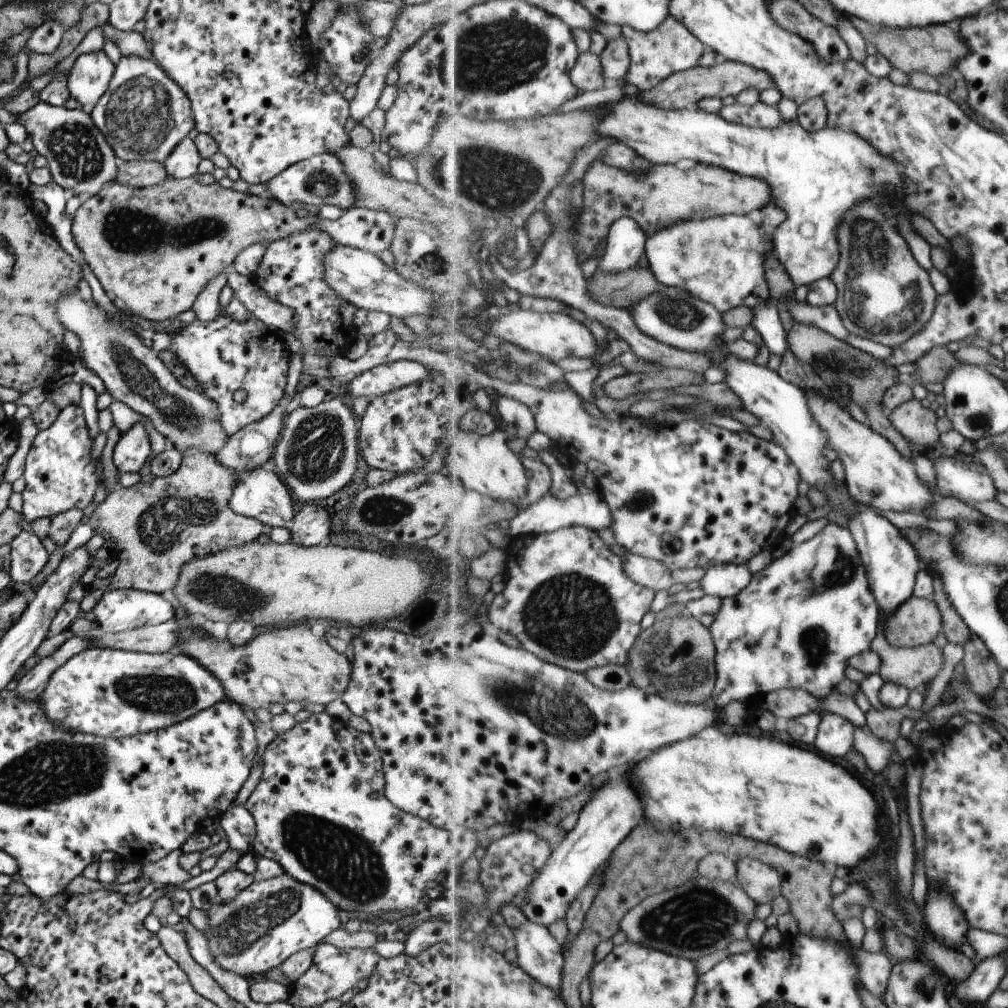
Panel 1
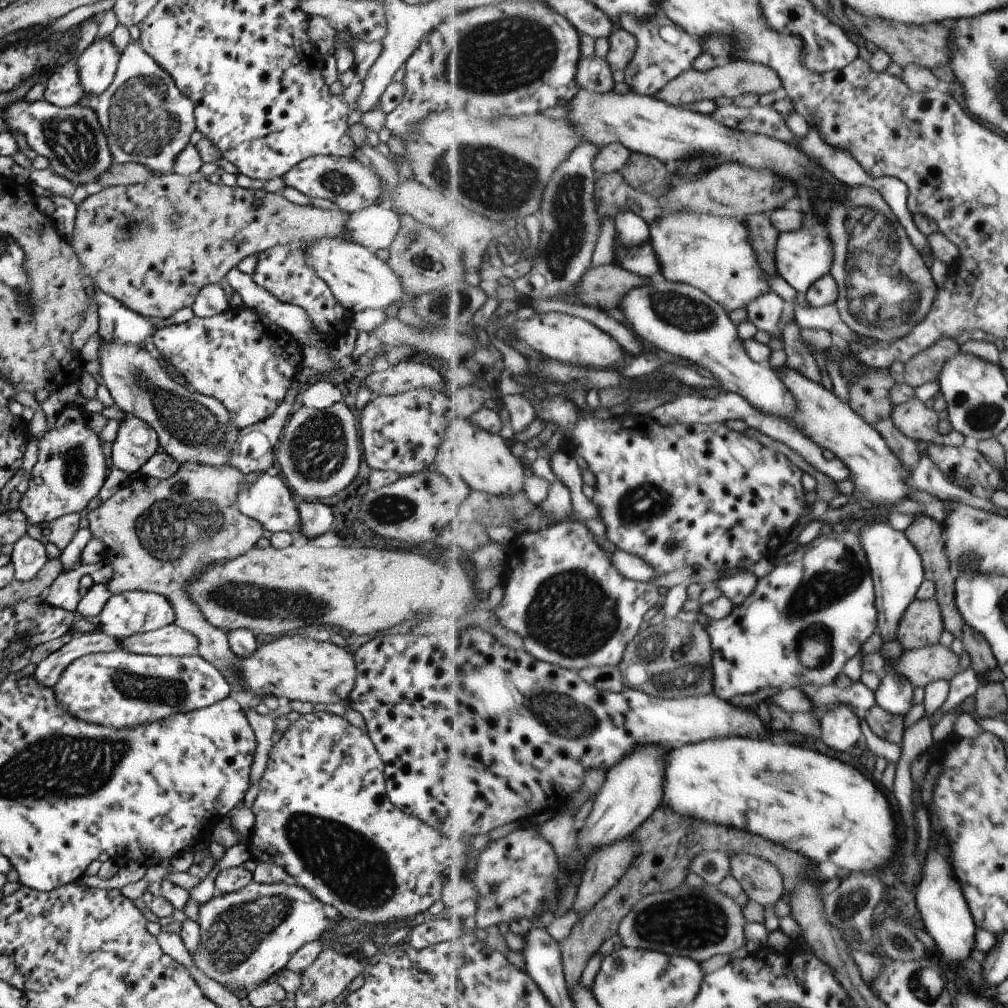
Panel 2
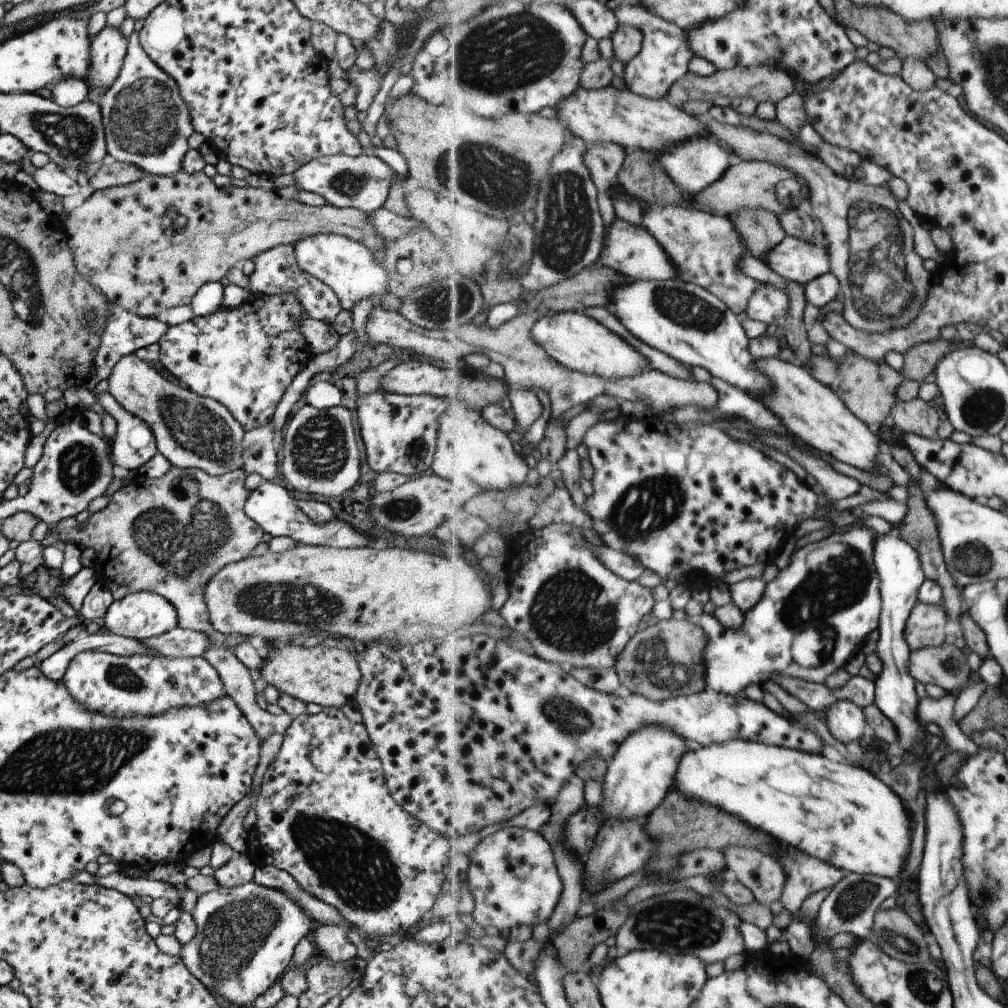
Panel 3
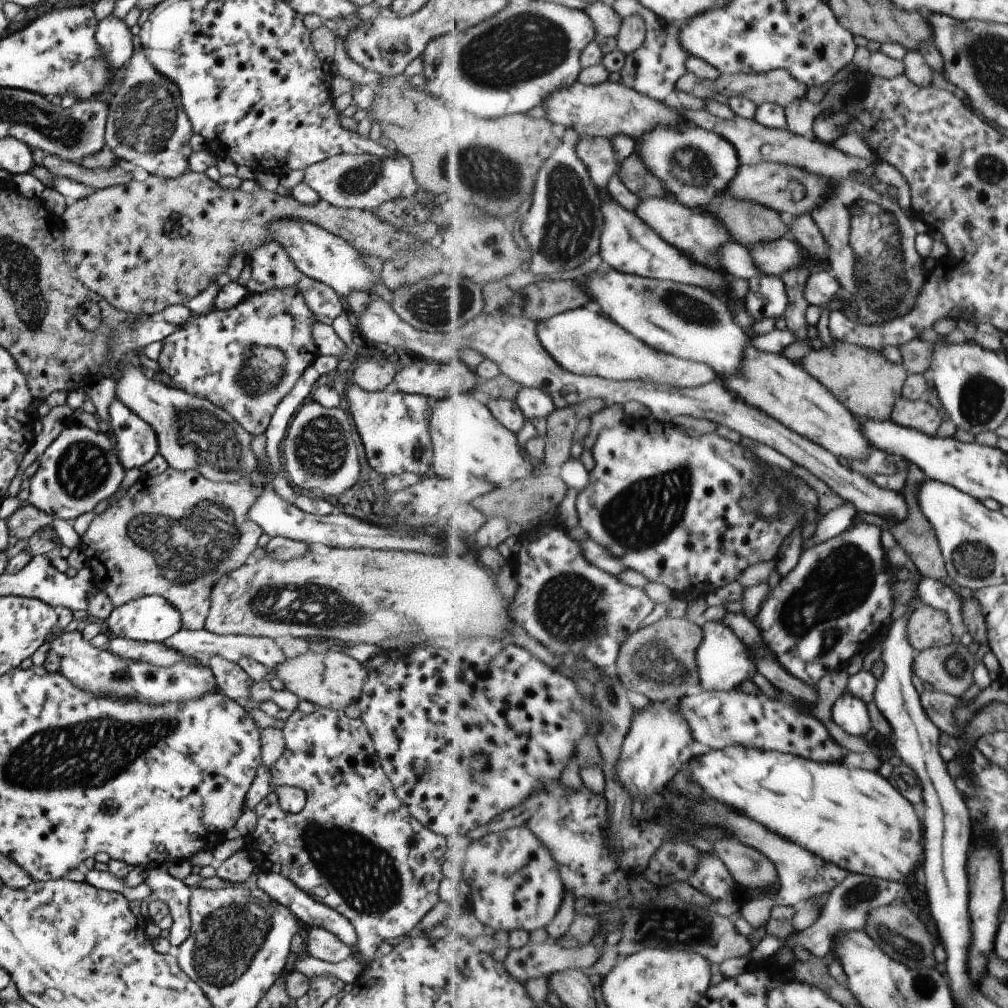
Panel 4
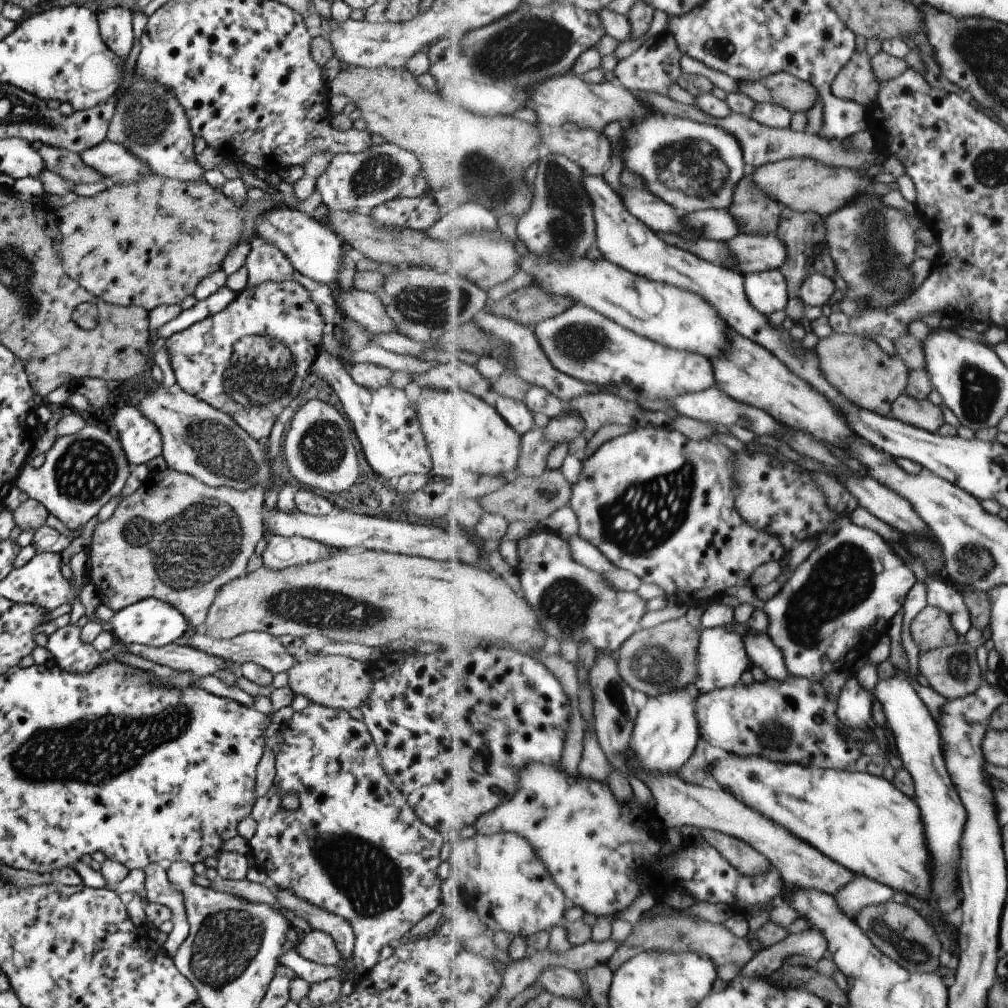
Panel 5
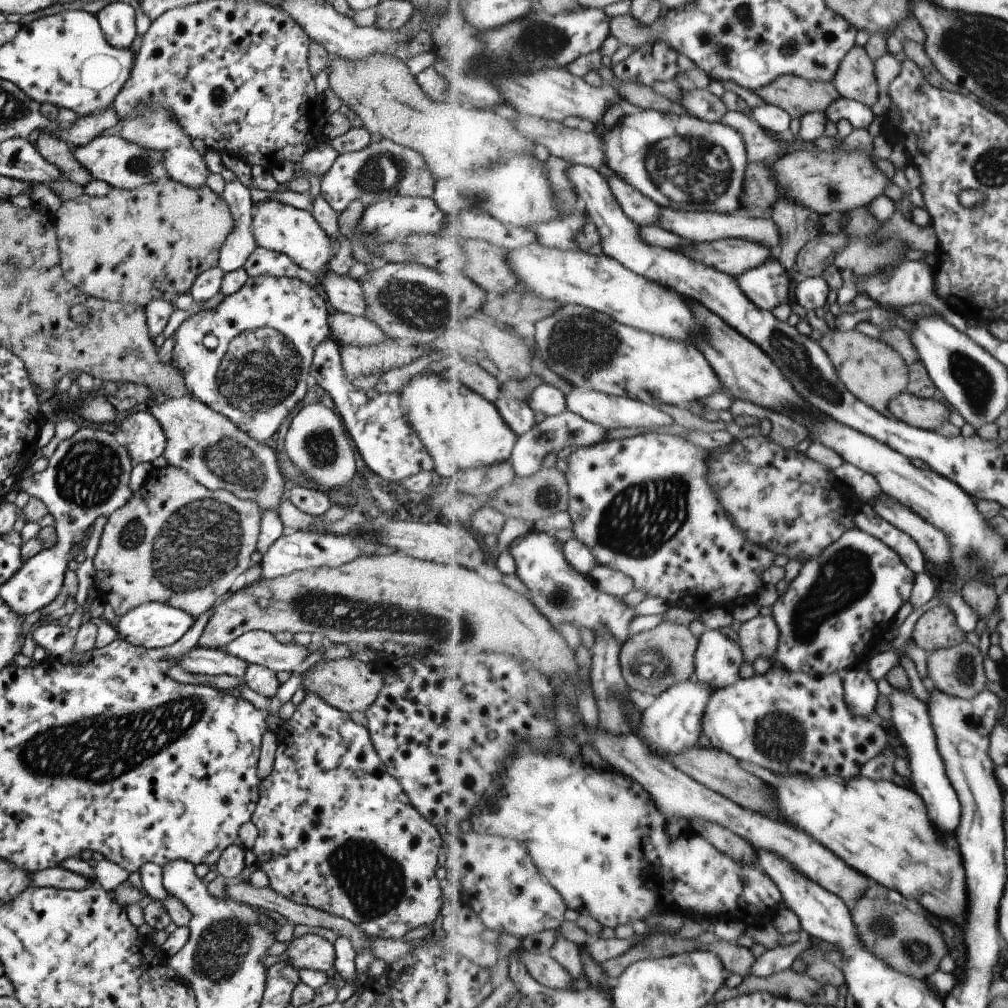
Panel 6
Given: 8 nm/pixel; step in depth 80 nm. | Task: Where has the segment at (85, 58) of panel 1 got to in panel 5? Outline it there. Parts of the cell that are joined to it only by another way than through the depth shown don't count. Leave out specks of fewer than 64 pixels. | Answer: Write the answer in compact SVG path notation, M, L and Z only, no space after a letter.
M119 5L96 12L98 31L103 44L124 60L133 44L131 16L129 8Z

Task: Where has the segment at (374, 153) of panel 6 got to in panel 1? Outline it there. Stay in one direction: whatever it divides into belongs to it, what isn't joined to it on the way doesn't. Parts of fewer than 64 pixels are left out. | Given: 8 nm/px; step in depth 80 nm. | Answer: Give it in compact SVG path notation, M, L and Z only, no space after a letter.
M329 153L313 155L285 167L283 172L265 184L268 188L265 195L284 205L289 205L293 200L298 200L304 204L318 207L324 204L335 205L343 212L354 206L355 193L352 182L344 173L339 157Z

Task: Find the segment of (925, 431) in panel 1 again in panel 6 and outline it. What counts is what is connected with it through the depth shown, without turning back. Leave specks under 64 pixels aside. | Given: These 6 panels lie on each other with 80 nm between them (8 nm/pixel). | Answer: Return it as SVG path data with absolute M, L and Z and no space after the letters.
M908 391L888 405L896 419L929 431L937 431L951 418L951 410L939 400L918 398Z

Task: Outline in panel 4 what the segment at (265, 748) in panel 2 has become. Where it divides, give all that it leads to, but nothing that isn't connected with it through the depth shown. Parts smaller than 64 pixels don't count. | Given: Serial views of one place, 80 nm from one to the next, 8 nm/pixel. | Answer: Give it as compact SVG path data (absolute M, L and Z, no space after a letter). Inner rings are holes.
M167 467L160 475L153 477L141 476L128 489L126 494L112 506L108 506L103 512L93 517L85 532L79 536L80 547L85 554L85 566L90 570L92 576L92 586L107 595L109 602L113 607L121 606L126 602L138 599L142 596L157 595L166 600L175 610L178 610L181 626L183 629L197 630L204 625L210 603L210 592L215 581L221 576L226 575L229 571L238 569L243 566L247 556L255 550L257 538L261 536L260 526L248 517L248 510L252 504L259 498L264 487L263 480L253 483L249 478L241 477L236 483L214 483L203 478L199 473L192 470L178 471ZM211 657L207 661L207 666L214 676L214 681L219 691L227 698L239 703L256 722L259 730L265 727L275 727L282 729L284 722L276 720L275 717L266 716L258 710L257 705L249 702L250 678L245 674L238 663L232 663L221 657Z

